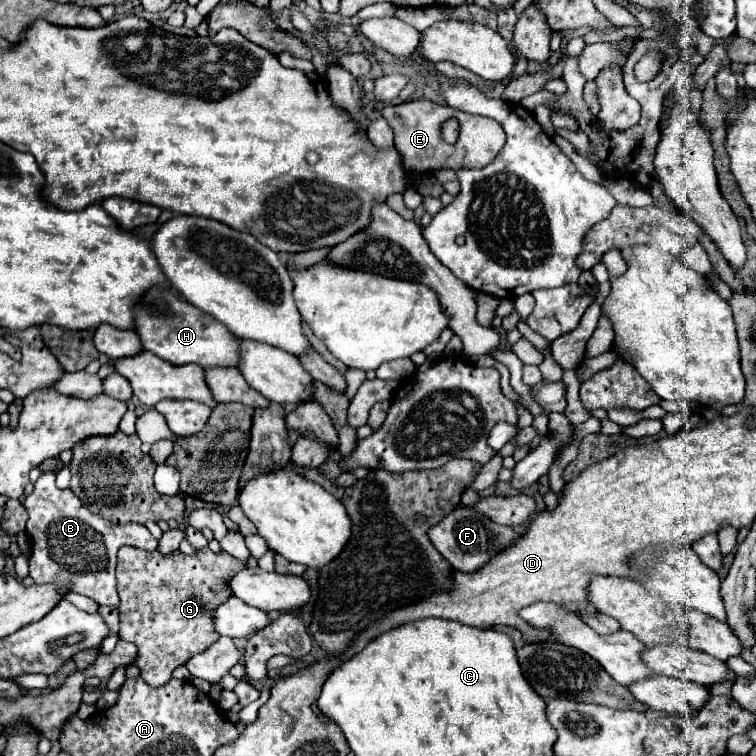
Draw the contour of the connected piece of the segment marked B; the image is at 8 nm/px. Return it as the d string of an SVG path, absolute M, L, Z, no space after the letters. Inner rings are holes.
M42 474L34 484L34 492L26 496L26 510L30 514L26 532L32 538L32 552L28 558L30 578L36 584L58 584L68 586L78 594L92 598L96 604L106 604L112 608L120 606L120 596L116 590L116 554L122 544L132 544L144 550L156 550L158 540L152 538L146 526L142 524L124 524L116 526L88 512L80 498L70 490L60 490L54 484L54 474Z

